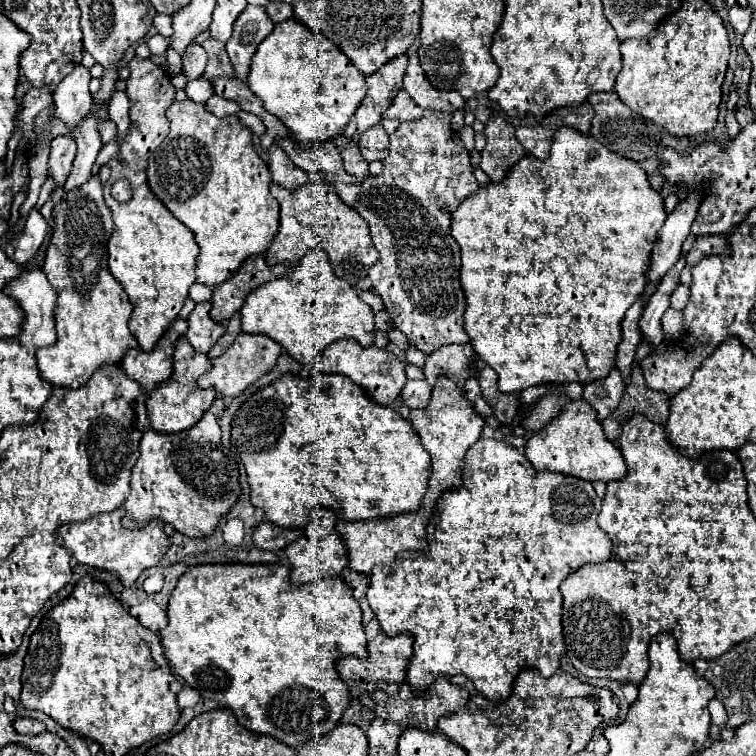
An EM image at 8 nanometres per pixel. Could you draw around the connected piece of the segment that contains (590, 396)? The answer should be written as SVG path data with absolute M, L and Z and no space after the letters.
M614 366L604 380L594 380L584 386L584 400L596 410L598 420L602 422L618 406L622 390L624 382L620 370Z

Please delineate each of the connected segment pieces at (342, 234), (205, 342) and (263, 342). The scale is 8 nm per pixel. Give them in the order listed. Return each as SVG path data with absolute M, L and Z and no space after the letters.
M276 182L270 184L274 198L280 202L280 228L264 252L266 262L270 266L278 262L292 262L298 264L300 258L306 256L308 250L320 246L326 250L334 274L348 284L356 284L360 278L366 276L368 268L378 260L378 252L372 244L370 230L366 220L354 212L354 208L346 206L332 186L324 182L306 182L298 190L288 190Z
M198 302L188 316L188 330L184 334L184 338L194 346L194 350L204 354L224 334L224 324L218 324L208 316L210 308L212 308L210 302Z
M240 332L236 336L236 340L232 342L232 346L218 356L212 362L212 370L204 372L198 378L198 384L202 388L216 388L220 392L224 392L224 396L234 398L238 396L246 386L250 386L252 382L256 382L260 376L264 376L268 370L272 370L272 366L276 364L276 358L282 354L282 346L278 342L274 342L272 338L268 338L266 334L248 334L248 332Z

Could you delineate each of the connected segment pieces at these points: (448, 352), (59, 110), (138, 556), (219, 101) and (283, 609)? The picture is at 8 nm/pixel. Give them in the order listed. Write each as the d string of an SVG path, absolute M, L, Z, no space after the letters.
M470 344L440 346L438 350L434 350L432 354L426 356L426 362L424 362L426 382L430 382L434 386L438 376L448 376L454 380L462 380L462 382L458 382L462 386L464 380L470 376L468 362L472 358L474 358L474 350Z
M76 64L74 70L56 86L54 90L54 108L56 116L66 126L76 126L92 106L92 94L88 90L92 76L90 68Z
M118 508L114 512L96 514L86 522L70 522L56 528L56 540L62 542L62 546L70 548L74 558L80 564L90 564L96 568L104 568L110 572L116 572L124 586L132 586L136 578L150 566L156 566L160 558L166 554L170 542L164 534L164 524L160 520L150 520L144 528L138 530L126 530L120 520L124 516L124 510Z
M214 95L214 99L209 99L205 106L210 113L219 118L235 115L240 111L240 107L236 102L227 100L218 95Z
M196 564L196 566L188 566L188 570L180 576L176 588L170 594L168 626L162 630L160 636L162 636L162 646L166 652L166 658L172 666L172 672L182 676L188 686L196 688L202 698L208 698L208 700L220 702L222 706L232 708L234 714L238 716L240 726L244 726L252 732L274 736L280 742L296 748L308 740L328 734L338 724L344 708L350 702L348 686L340 680L340 676L336 672L336 660L350 656L350 654L358 656L358 658L366 658L368 652L366 652L366 646L358 646L358 632L362 632L362 614L360 614L358 602L352 596L352 590L346 586L346 582L338 576L332 576L332 578L322 578L318 582L296 586L290 582L290 570L292 568L288 568L286 564Z

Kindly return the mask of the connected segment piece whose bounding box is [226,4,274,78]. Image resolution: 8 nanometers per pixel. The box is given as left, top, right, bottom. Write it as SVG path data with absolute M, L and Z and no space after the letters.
M246 6L234 22L234 32L226 44L226 52L234 64L236 76L244 78L250 72L250 58L258 44L272 32L274 22L262 6Z

